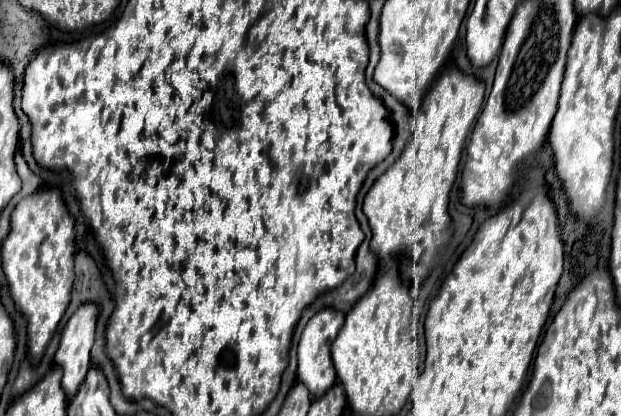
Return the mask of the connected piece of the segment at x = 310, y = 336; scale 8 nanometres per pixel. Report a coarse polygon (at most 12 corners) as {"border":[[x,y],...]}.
{"border":[[314,314],[298,344],[298,380],[314,398],[336,384],[330,346],[344,314]]}

